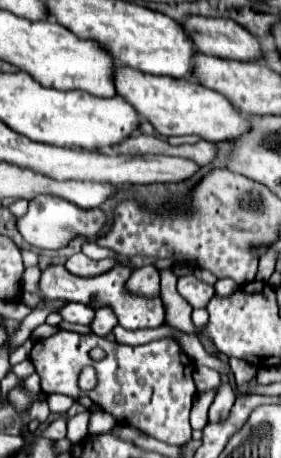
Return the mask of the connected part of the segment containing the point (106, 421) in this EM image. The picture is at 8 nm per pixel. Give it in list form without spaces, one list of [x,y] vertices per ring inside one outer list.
[[[95,409],[90,412],[88,433],[92,435],[106,433],[111,431],[116,425],[118,425],[118,422],[112,415],[101,409]]]

